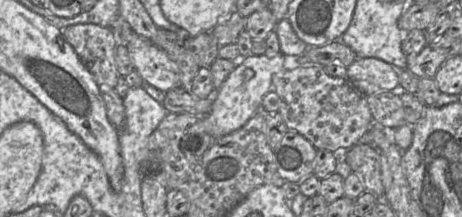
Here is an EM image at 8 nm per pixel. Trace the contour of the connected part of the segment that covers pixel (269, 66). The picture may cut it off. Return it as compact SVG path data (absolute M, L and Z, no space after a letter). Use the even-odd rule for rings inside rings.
M282 53L274 58L268 58L265 54L250 54L236 60L234 70L212 97L211 111L203 118L205 130L215 137L221 137L243 127L261 110L263 97L272 89L272 78L285 69L284 63L285 56Z

